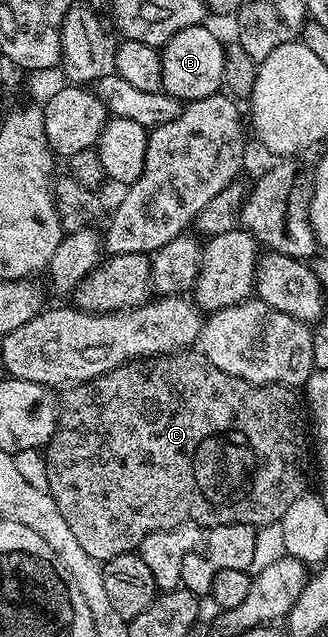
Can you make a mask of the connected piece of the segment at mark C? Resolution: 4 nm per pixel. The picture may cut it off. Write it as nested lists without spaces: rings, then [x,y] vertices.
[[[185,350],[169,352],[166,356],[146,356],[143,360],[130,360],[98,378],[86,381],[85,384],[71,385],[65,392],[68,393],[61,395],[58,400],[56,432],[42,452],[43,483],[54,502],[58,502],[58,510],[62,510],[62,518],[66,518],[76,541],[82,545],[82,550],[86,550],[86,554],[90,554],[90,558],[103,562],[118,554],[136,552],[150,534],[189,522],[198,524],[205,530],[223,524],[249,524],[251,528],[259,529],[266,524],[281,523],[283,515],[294,500],[306,492],[304,483],[308,480],[310,428],[306,423],[301,397],[285,385],[251,384],[242,378],[226,374],[226,370],[218,370],[218,366],[214,366],[214,362],[210,362],[210,358],[206,358],[203,352]]]

